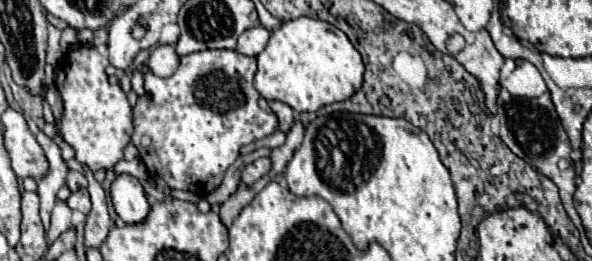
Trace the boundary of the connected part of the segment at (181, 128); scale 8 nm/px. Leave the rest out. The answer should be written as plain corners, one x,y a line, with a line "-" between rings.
207,49
183,55
175,75
167,79
157,77
151,71
145,73
145,89
151,93
151,99
139,97
133,107
135,133
131,141
153,179
161,177
171,189
183,189
205,197
221,185
227,167
235,163
243,145
263,139
279,127
269,103
253,87
255,71
255,57
245,57
229,49

